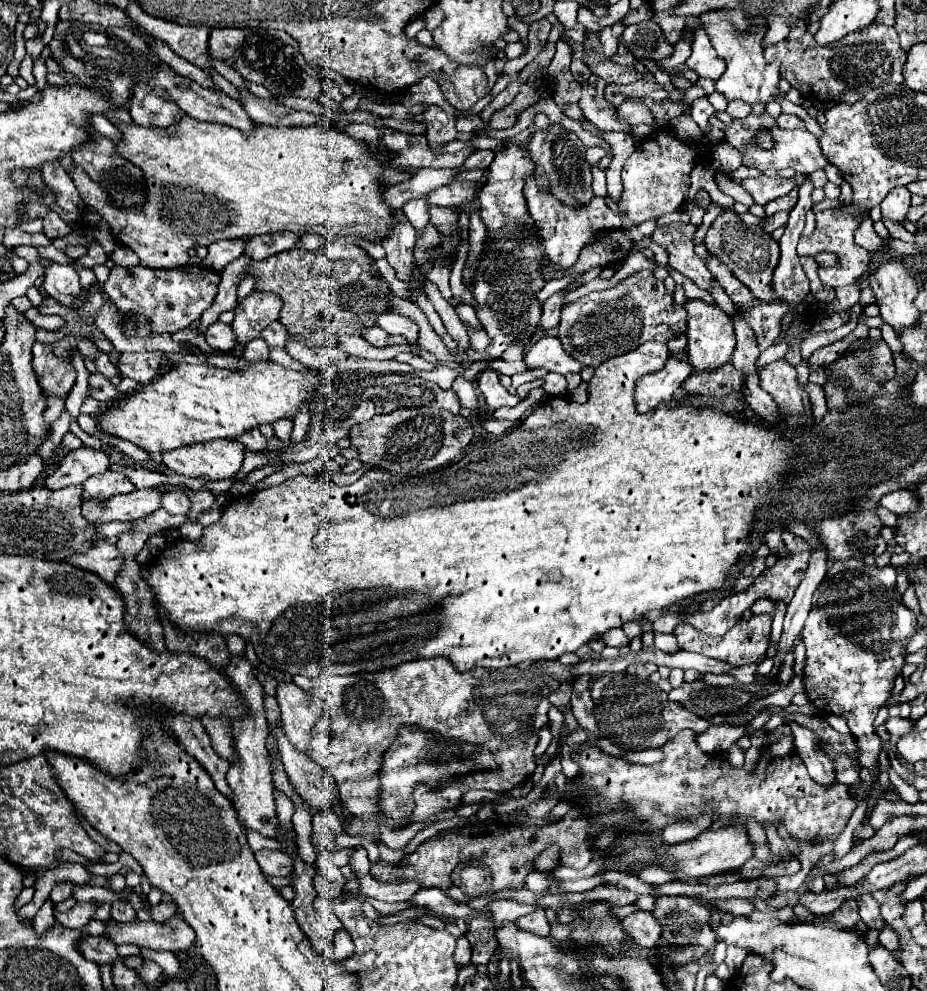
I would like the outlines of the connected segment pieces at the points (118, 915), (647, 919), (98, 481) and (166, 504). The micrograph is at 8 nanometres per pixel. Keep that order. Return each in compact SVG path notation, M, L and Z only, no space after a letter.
M115 900L111 904L111 918L117 922L131 922L135 918L135 910L129 902L125 900Z
M635 912L627 916L623 920L623 928L629 934L629 938L643 948L655 948L659 944L661 926L651 912Z
M107 470L105 474L91 476L83 486L85 486L83 498L99 498L99 500L107 500L117 494L129 494L135 490L131 480L115 470Z
M169 488L163 498L161 498L161 506L169 512L169 514L189 514L189 498L185 496L183 490L175 490L175 488Z

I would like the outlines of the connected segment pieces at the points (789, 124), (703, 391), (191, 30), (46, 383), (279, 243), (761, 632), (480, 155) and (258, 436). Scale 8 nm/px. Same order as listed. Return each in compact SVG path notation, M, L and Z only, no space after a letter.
M781 114L777 122L779 122L779 128L805 128L805 122L793 114Z
M731 364L721 366L715 372L693 372L687 382L683 382L683 392L689 396L727 396L743 390L743 372L735 370Z
M129 4L125 8L125 14L135 20L141 28L145 28L151 36L165 42L173 52L187 62L199 66L199 68L211 68L209 64L209 28L205 26L181 26L175 22L167 22L161 18L155 18L141 10L139 4Z
M35 342L33 346L33 368L47 396L57 394L65 398L77 378L73 364L67 362L67 358L55 358L55 354L51 354L51 346L41 342Z
M293 232L261 234L261 236L249 238L245 242L243 254L247 254L251 260L265 260L273 254L283 252L283 250L291 250L297 240L299 240L299 234L293 234Z
M770 614L752 615L749 619L741 619L727 634L723 636L709 636L699 630L695 630L691 624L679 624L675 628L675 636L681 650L687 652L699 652L717 660L723 660L731 666L743 666L743 664L759 664L763 662L767 648L769 648L769 636L771 632L772 616Z
M477 150L475 154L471 154L467 160L465 160L465 166L467 168L471 168L471 166L489 166L491 162L493 162L493 158L495 158L495 152L491 152L491 150Z
M251 428L251 430L247 430L247 434L241 434L235 440L241 442L245 446L245 450L249 450L249 452L265 450L267 448L267 438L259 432L259 428Z

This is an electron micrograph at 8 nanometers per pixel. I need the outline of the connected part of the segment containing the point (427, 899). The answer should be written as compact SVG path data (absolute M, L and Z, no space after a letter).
M423 888L411 900L415 902L417 908L427 908L427 910L431 910L437 916L443 914L443 916L451 916L451 918L457 918L457 916L473 918L473 916L481 916L483 914L481 910L473 910L467 904L463 904L463 902L447 898L439 888L431 888L431 890Z

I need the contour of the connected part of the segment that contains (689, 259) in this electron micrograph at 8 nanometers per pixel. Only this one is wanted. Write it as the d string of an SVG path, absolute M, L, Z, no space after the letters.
M671 224L671 234L665 232L665 228L657 228L653 232L653 240L663 246L669 252L669 266L683 276L687 276L691 282L695 282L701 290L711 292L713 276L707 270L705 262L693 252L693 224Z

